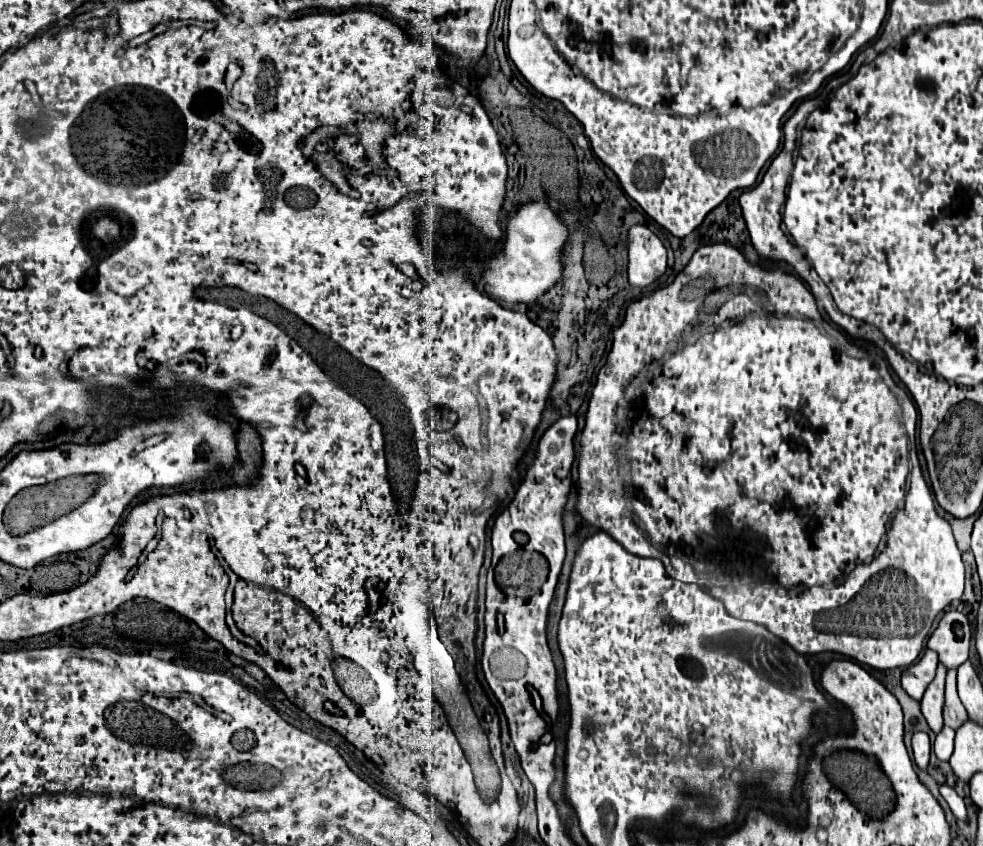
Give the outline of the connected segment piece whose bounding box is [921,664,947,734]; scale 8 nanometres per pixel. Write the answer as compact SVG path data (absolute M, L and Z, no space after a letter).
M939 664L937 668L937 676L935 680L929 684L923 700L921 700L921 712L929 724L929 728L939 734L941 728L943 728L943 688L945 688L945 668L943 664Z

